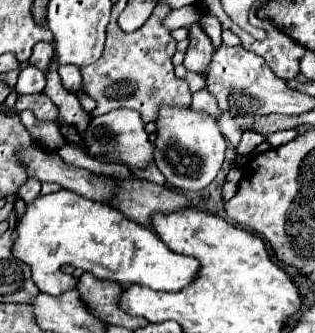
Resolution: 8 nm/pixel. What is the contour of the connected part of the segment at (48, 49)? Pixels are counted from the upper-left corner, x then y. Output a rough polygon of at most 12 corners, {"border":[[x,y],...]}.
{"border":[[37,42],[29,62],[45,70],[53,58],[51,42]]}

